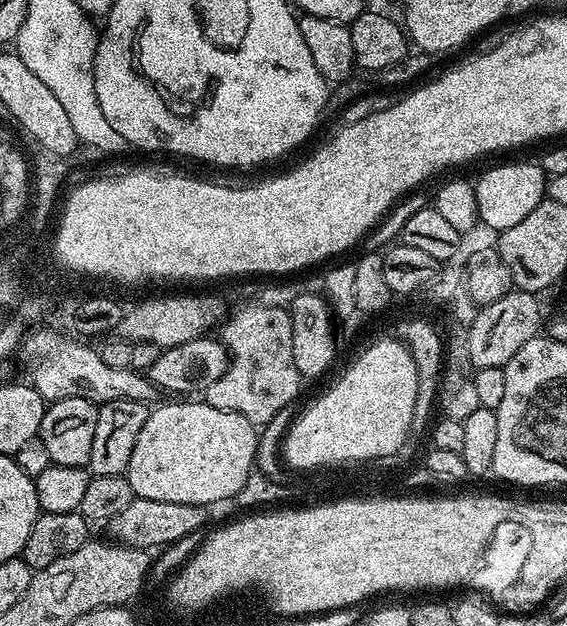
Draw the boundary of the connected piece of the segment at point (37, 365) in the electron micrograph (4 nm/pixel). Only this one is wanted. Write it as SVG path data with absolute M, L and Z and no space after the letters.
M37 327L26 332L19 345L19 353L30 361L28 380L46 403L72 397L87 399L96 406L106 405L115 399L149 403L152 402L153 396L158 396L157 386L151 384L148 376L142 375L138 370L125 369L120 363L115 367L107 367L107 363L103 363L103 359L99 357L92 344L82 343L52 328L51 330L41 328Z

